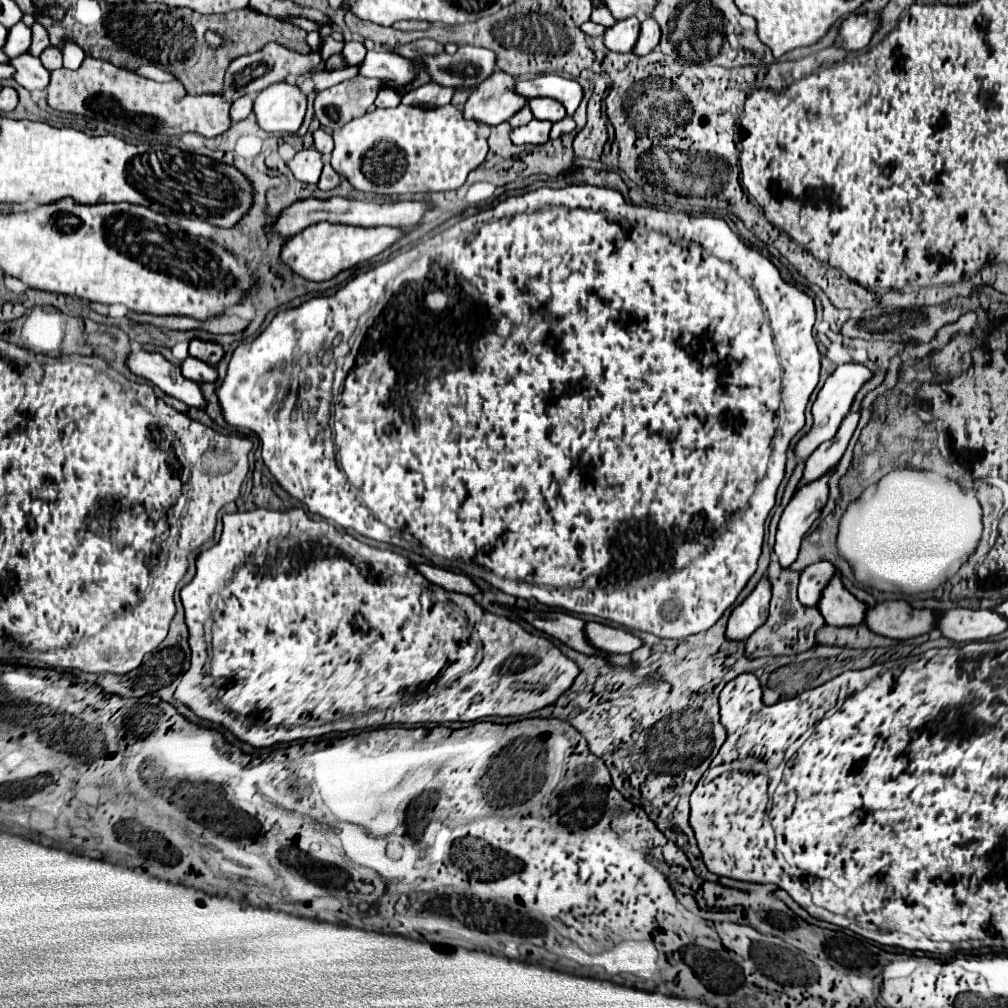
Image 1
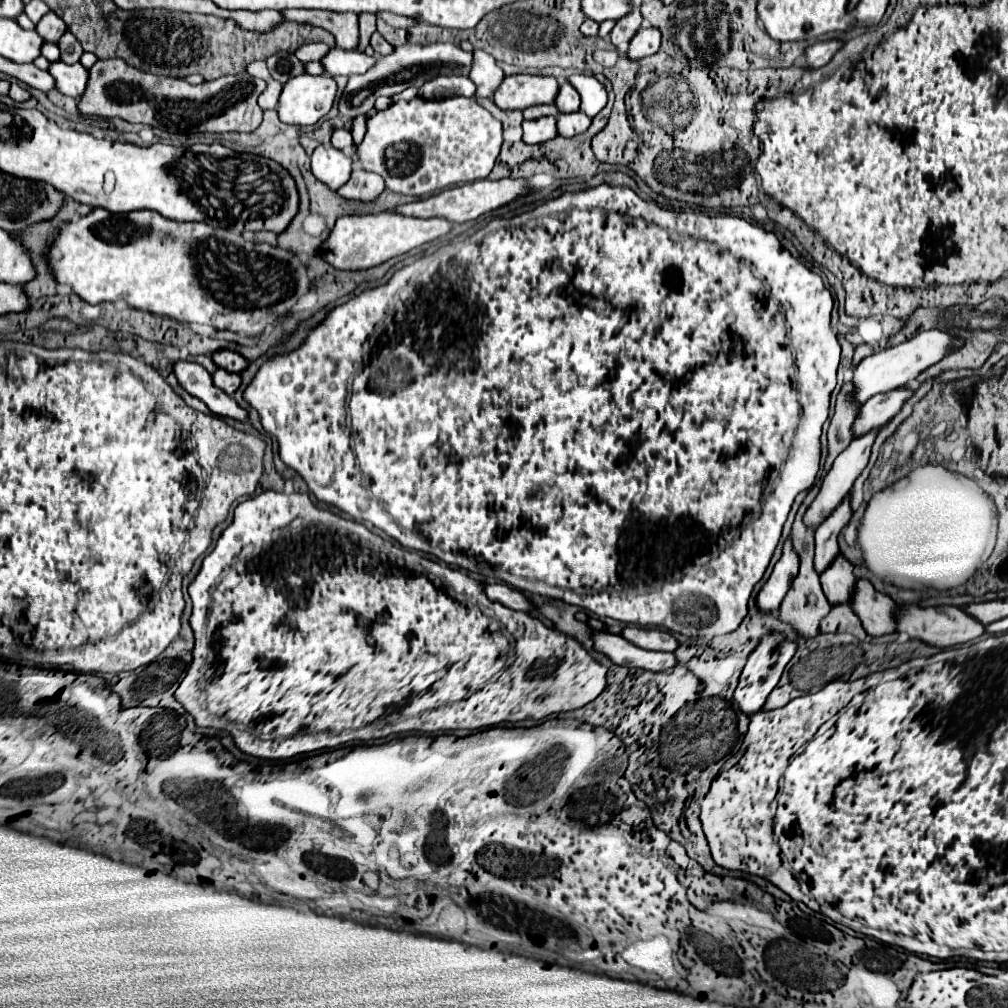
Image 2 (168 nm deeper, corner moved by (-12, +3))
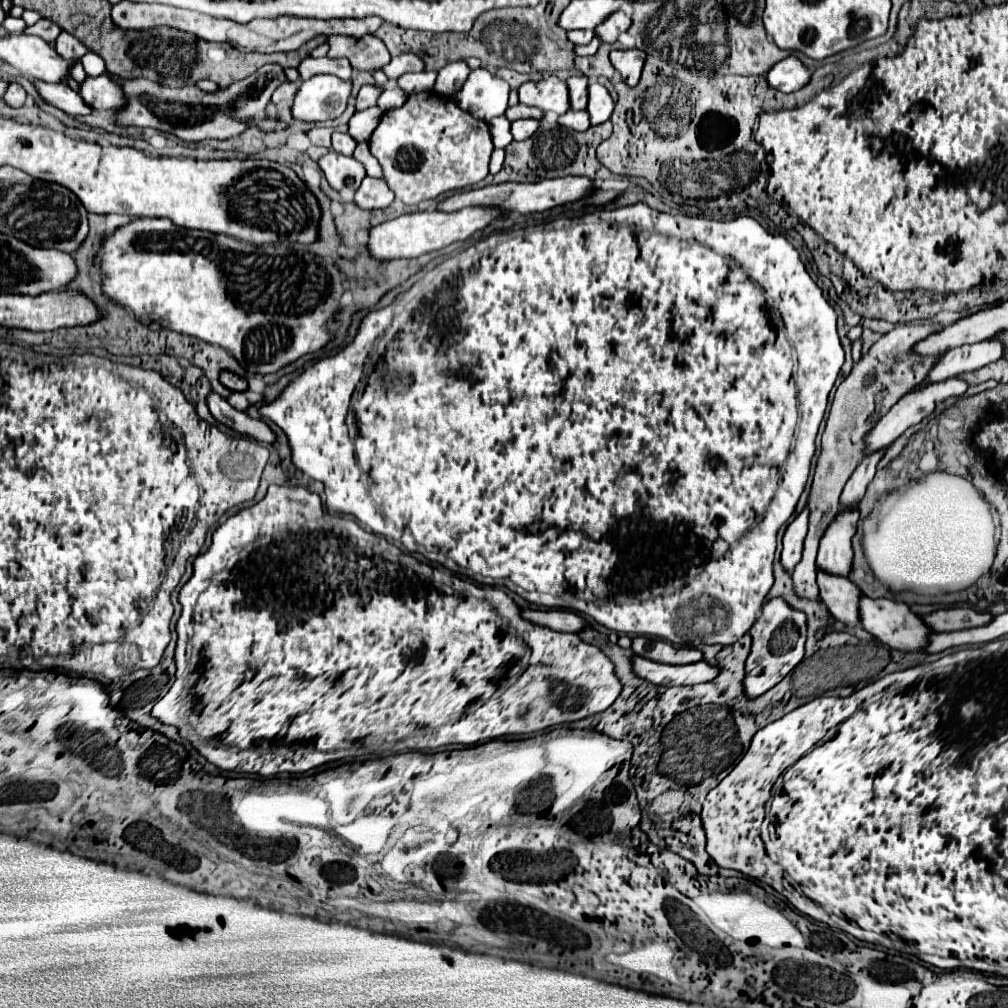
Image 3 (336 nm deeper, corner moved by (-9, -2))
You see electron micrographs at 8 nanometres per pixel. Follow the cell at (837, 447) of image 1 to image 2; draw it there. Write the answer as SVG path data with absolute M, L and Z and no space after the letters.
M900 387L870 397L860 409L860 421L856 421L854 435L858 437L860 433L864 433L864 429L874 429L876 425L888 423L912 395L914 395L912 387Z

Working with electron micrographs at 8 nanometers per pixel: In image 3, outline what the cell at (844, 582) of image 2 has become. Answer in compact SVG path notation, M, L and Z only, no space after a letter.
M841 512L829 524L825 536L821 538L817 554L819 570L827 570L827 574L837 574L837 576L849 576L853 562L851 538L855 536L857 520L859 512Z

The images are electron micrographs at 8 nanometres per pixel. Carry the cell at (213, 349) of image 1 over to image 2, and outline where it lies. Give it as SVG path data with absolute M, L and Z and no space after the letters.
M222 349L222 351L216 351L216 353L212 355L212 359L214 359L214 363L216 363L218 367L226 369L228 373L242 373L242 371L248 367L248 361L246 361L240 353L236 353L236 351L226 351L226 349Z

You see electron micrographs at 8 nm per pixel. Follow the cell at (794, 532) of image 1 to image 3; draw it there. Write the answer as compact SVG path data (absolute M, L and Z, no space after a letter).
M949 378L945 382L925 386L923 390L905 394L897 402L897 406L893 406L893 410L889 410L885 414L885 418L881 418L881 422L877 422L877 426L873 426L873 434L869 434L869 450L865 450L865 454L887 448L909 426L921 422L927 414L931 414L935 410L937 402L941 402L949 396L961 398L965 394L965 390L967 390L967 384L963 380Z

